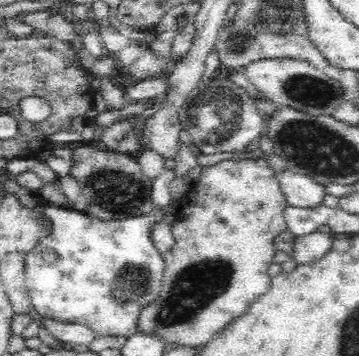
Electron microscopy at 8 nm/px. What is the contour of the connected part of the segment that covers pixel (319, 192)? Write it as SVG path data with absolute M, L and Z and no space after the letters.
M287 170L278 173L278 178L288 206L312 209L323 204L327 188L319 182L315 182L311 176L295 174Z

